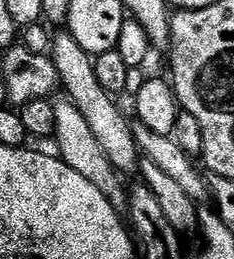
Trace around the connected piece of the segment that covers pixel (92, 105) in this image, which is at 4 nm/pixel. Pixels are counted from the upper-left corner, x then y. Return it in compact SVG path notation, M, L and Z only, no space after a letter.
M62 30L55 36L50 57L56 66L63 93L80 110L114 169L122 174L132 169L135 171L140 164L140 151L135 142L133 125L118 108L118 102L97 81L93 57L87 54L68 30Z

